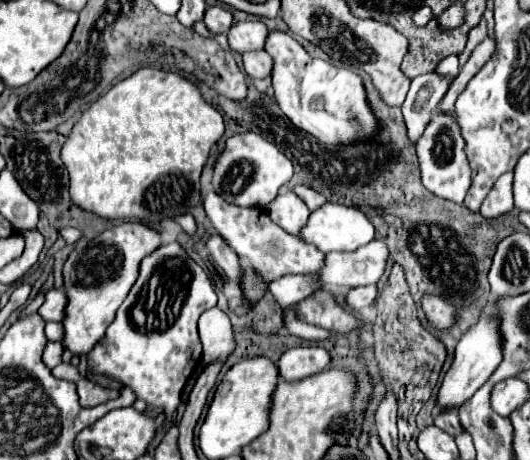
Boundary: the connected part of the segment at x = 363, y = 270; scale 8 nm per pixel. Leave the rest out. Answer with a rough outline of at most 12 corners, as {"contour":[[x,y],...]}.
{"contour":[[371,240],[353,252],[329,252],[321,288],[377,284],[387,246]]}

